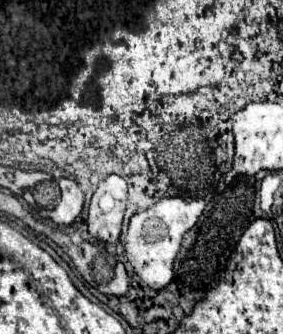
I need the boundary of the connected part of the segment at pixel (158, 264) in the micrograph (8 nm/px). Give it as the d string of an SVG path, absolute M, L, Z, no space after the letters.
M165 197L153 207L135 213L125 239L125 255L135 273L155 291L161 291L173 281L173 261L181 249L183 235L199 221L199 199Z

